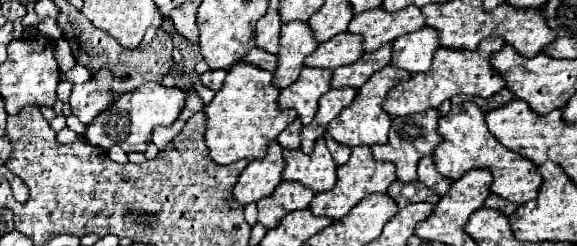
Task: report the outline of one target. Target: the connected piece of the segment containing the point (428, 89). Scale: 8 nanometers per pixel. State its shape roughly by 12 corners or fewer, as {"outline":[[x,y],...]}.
{"outline":[[502,38],[476,50],[438,48],[426,74],[396,84],[382,108],[392,118],[466,94],[504,88],[490,58]]}

